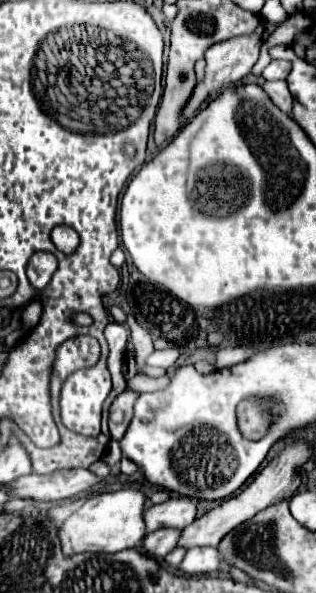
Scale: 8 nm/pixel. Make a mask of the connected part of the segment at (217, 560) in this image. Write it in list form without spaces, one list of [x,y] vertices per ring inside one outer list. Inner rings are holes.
[[[193,547],[185,553],[183,561],[179,563],[179,571],[191,577],[199,575],[213,575],[221,565],[221,557],[215,547]]]

